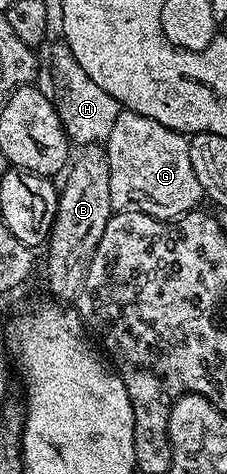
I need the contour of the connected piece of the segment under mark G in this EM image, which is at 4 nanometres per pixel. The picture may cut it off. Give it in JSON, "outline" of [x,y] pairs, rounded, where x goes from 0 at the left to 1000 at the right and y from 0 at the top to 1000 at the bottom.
{"outline":[[[533,232],[467,300],[498,441],[595,441],[700,464],[771,466],[850,445],[890,422],[881,386],[837,350],[833,289],[758,278],[714,257],[604,236]]]}

